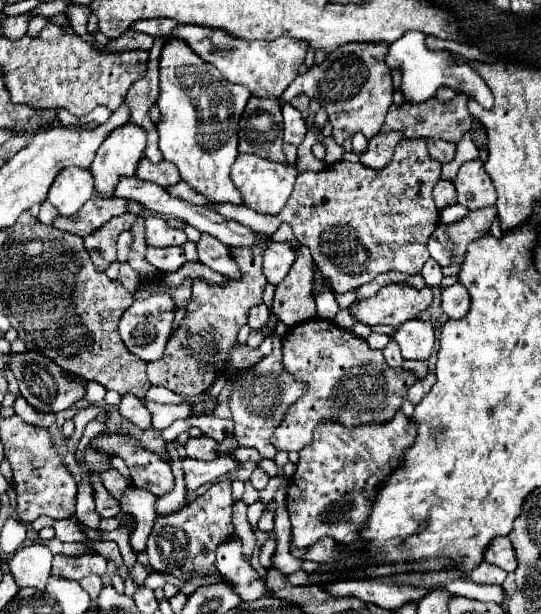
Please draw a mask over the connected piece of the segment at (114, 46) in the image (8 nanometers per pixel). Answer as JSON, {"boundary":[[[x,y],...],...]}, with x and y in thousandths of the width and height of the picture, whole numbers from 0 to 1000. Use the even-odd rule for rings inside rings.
{"boundary":[[[237,49],[226,55],[216,65],[203,65],[198,72],[203,85],[226,85],[233,81],[248,81],[266,78],[275,83],[285,68],[285,60],[274,55]]]}

